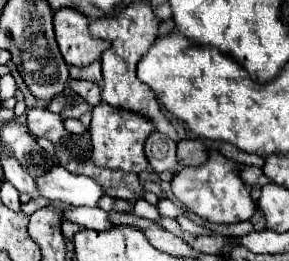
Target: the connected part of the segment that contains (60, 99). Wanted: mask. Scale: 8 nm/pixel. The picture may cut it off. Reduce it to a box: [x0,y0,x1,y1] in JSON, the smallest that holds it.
[48,87,92,119]

